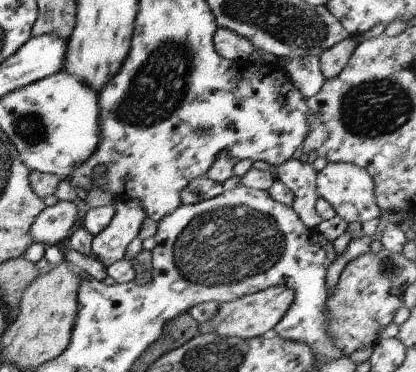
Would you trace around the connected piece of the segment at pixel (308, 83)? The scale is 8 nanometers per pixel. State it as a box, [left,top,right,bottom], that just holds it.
[284,56,325,100]

